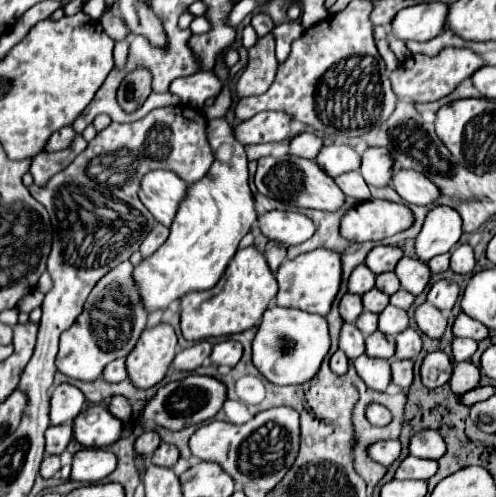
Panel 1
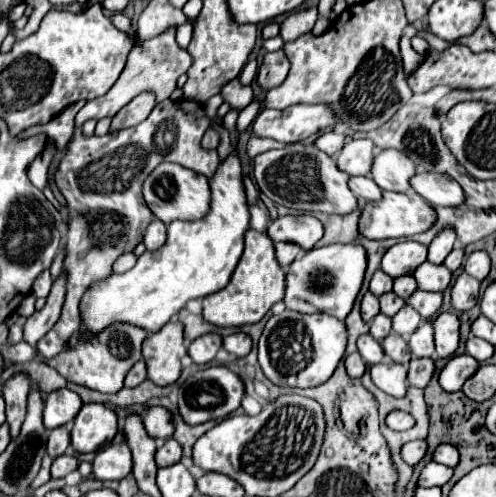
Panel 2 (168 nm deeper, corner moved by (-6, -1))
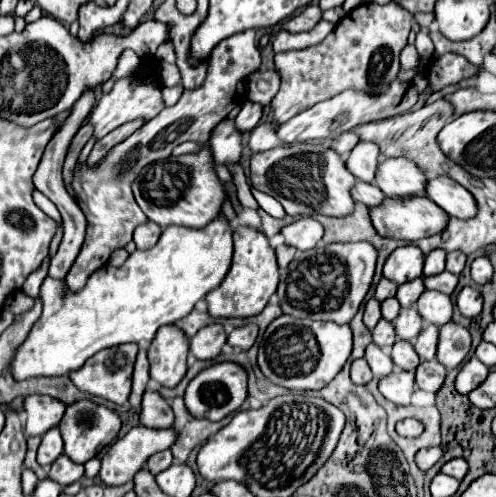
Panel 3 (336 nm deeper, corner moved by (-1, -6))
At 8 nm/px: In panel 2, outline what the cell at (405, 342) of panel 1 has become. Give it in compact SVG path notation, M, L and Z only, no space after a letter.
M422 321L420 327L412 333L410 351L414 357L434 357L434 329L430 323Z

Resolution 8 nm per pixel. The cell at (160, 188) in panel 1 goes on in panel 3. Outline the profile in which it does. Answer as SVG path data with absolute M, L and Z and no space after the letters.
M211 146L191 154L169 156L165 160L157 160L155 164L147 164L147 168L143 168L143 172L139 172L133 182L133 194L145 216L161 228L171 224L205 228L221 214L221 206L227 200L227 188L215 172Z

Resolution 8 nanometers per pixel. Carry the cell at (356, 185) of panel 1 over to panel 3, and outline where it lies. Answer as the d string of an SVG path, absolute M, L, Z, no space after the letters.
M357 180L357 184L353 186L351 196L353 196L353 200L367 204L369 208L379 206L379 204L383 202L383 198L385 198L379 186L375 186L375 184L367 184L367 182L361 182L361 180Z

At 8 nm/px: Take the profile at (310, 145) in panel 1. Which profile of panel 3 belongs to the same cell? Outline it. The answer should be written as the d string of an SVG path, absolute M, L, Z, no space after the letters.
M343 132L341 136L337 136L331 144L333 150L337 150L341 156L349 156L351 150L355 148L355 144L359 144L359 136L355 132Z

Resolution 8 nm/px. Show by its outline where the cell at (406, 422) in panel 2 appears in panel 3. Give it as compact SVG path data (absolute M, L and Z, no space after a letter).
M401 420L397 424L397 432L399 436L407 436L407 438L417 438L419 434L423 434L423 424L419 420Z

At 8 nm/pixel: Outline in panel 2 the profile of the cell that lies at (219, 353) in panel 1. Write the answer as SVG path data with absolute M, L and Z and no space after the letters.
M234 333L234 335L224 337L224 349L226 349L228 353L232 353L234 357L242 359L242 357L246 357L246 355L250 353L252 341L250 341L250 337L244 335L244 333Z

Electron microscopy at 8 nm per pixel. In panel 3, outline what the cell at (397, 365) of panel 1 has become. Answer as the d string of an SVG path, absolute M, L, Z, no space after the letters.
M429 360L429 362L421 362L417 368L417 386L421 390L427 392L439 392L439 388L443 386L447 376L447 368L443 364L439 364L437 360Z

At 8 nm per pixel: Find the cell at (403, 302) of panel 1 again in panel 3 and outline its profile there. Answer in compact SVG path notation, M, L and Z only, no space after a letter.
M425 290L423 296L417 300L417 312L425 322L443 326L453 316L453 302L447 294L441 294L437 290Z

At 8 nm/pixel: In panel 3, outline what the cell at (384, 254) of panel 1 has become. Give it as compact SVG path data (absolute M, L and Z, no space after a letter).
M413 244L401 246L387 258L387 262L383 266L383 276L393 280L395 284L405 284L405 282L421 276L423 260L425 260L425 256L417 246L413 246Z

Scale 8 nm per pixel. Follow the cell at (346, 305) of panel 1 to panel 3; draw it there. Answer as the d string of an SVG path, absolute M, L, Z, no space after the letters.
M371 298L367 304L365 304L365 314L363 314L363 322L369 330L375 328L375 324L381 320L381 302Z

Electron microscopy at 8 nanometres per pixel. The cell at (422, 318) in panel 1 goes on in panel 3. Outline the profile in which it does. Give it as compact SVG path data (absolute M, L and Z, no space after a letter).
M447 322L439 330L439 348L437 348L437 360L447 368L457 368L471 350L471 334L467 328Z

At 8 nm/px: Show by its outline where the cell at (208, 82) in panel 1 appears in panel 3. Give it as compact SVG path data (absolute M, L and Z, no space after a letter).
M245 102L245 106L241 108L241 112L237 114L235 118L235 124L241 132L251 132L253 128L257 128L259 120L261 120L261 114L263 114L263 106L257 104L257 102Z

